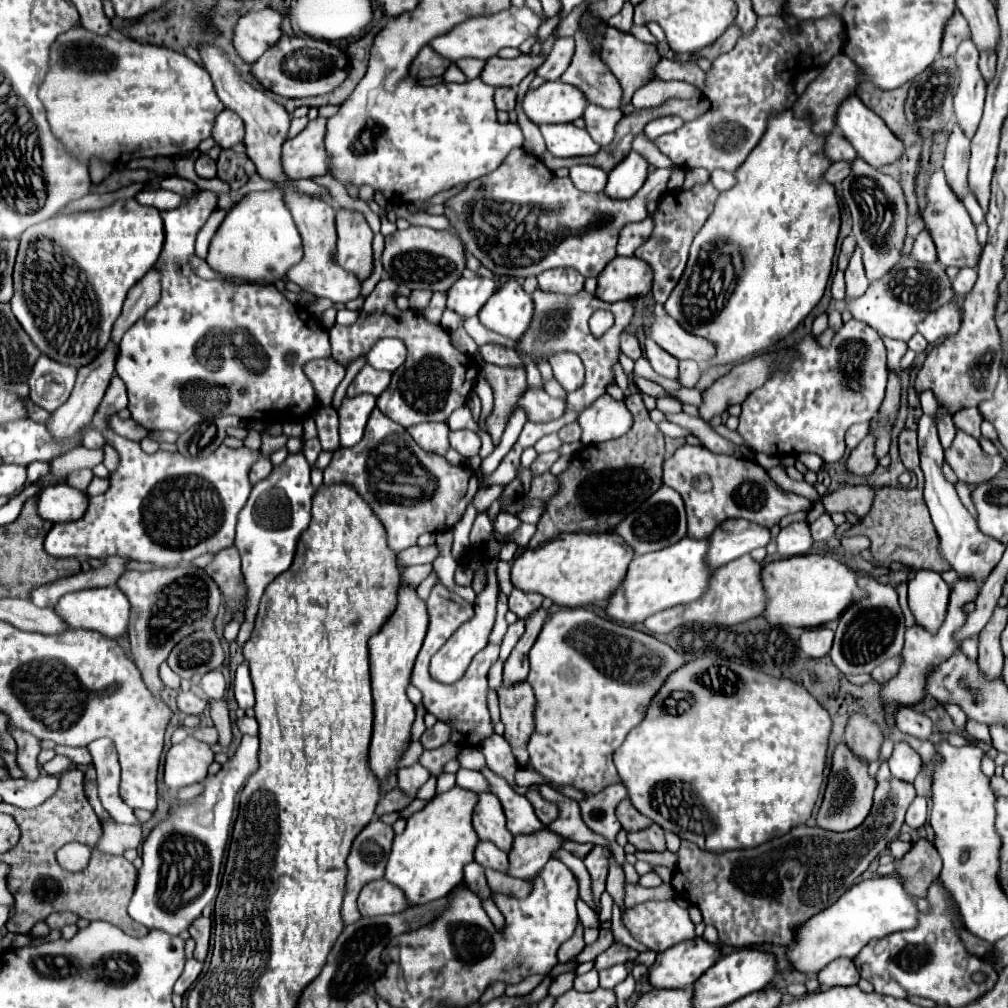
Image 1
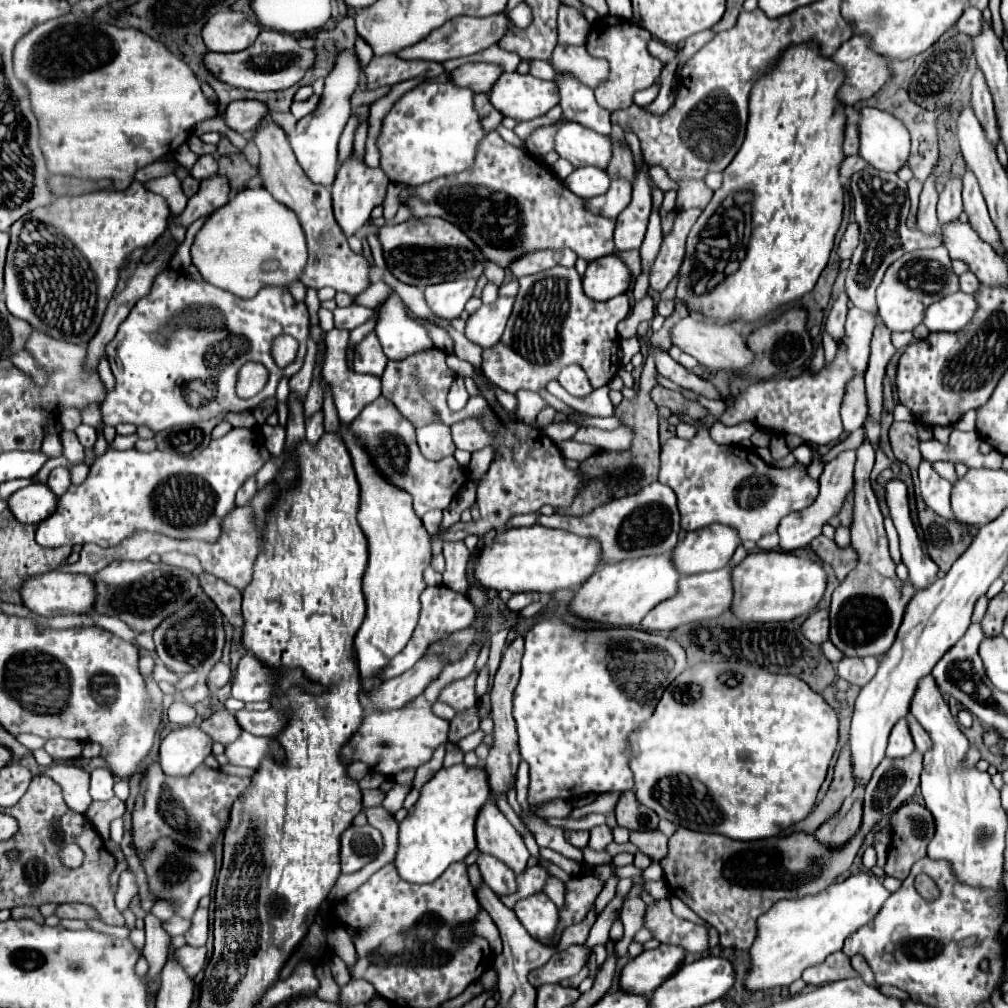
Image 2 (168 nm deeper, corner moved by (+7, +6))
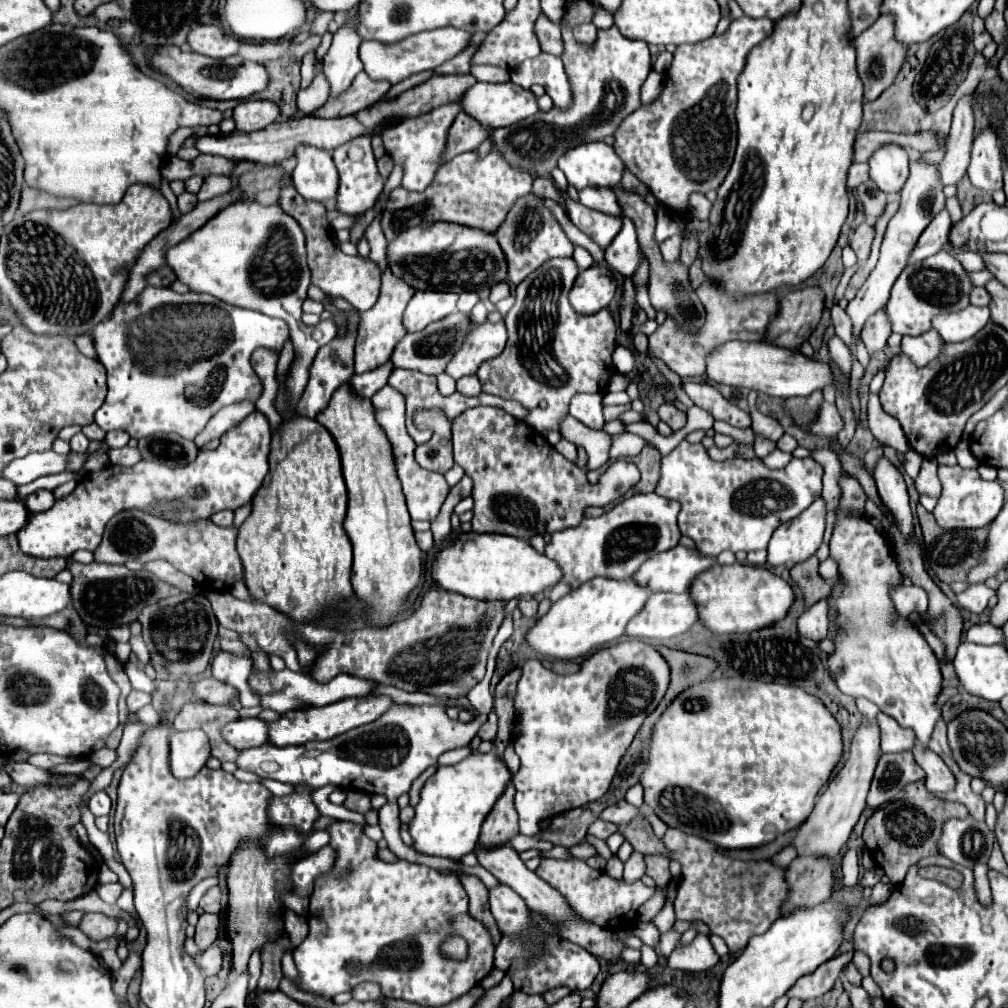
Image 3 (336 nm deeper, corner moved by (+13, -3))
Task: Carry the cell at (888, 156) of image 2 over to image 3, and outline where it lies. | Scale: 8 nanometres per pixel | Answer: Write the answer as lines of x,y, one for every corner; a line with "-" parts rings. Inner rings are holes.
881,144
869,158
869,176
883,192
901,192
909,176
905,150
899,144

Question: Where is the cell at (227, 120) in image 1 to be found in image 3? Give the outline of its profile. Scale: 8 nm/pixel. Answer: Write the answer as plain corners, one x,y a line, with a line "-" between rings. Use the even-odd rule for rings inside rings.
245,100
233,108
233,120
239,132
255,132
279,116
279,106
269,100

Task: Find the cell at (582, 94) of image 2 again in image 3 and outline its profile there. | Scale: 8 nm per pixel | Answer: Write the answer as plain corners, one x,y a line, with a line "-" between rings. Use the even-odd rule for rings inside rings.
541,52
539,58
531,58
513,68
511,82
521,88
527,88
527,84
543,84
545,92
551,96
555,108
559,110
567,110
573,102
573,90
563,62
557,56
547,56
545,52

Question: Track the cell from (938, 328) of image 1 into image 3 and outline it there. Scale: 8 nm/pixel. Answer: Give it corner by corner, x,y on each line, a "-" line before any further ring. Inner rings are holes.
967,306
959,312
949,312
949,314
939,314
933,318
933,328
939,332
939,336
945,342
963,342
983,324
989,320
989,308
979,308
979,306

